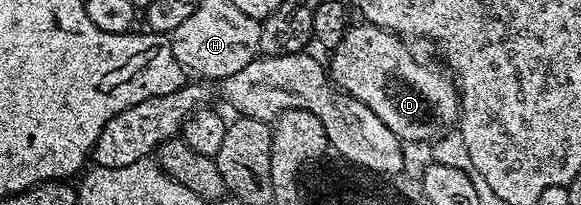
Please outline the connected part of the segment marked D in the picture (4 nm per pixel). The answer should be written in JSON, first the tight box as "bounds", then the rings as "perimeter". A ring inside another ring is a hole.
{"bounds":[329,24,459,143],"perimeter":[[[358,24],[348,28],[341,43],[330,54],[329,77],[335,88],[361,99],[361,103],[365,103],[377,115],[377,119],[381,119],[381,123],[385,123],[385,127],[389,127],[389,131],[393,131],[404,143],[431,143],[444,133],[454,130],[459,119],[459,91],[455,88],[454,80],[442,68],[430,69],[422,65],[407,50],[408,42],[404,38],[390,33],[388,29],[379,29],[376,25]]]}

